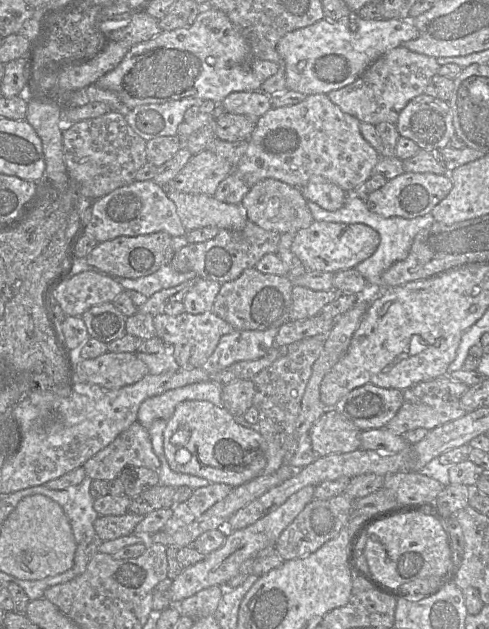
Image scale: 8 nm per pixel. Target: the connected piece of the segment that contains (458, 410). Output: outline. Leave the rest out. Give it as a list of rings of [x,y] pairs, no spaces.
[[[447,373],[433,380],[417,383],[403,390],[403,404],[386,428],[390,432],[402,436],[409,430],[425,428],[430,431],[456,420],[466,414],[461,406],[461,398],[469,388],[466,384],[452,380]]]

